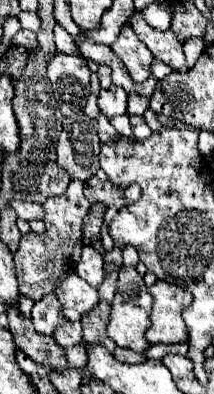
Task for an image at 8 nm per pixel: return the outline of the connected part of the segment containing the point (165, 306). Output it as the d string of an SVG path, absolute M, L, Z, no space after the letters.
M157 281L149 287L153 295L153 313L151 313L151 329L145 333L151 345L155 343L179 343L187 339L185 321L181 317L183 309L191 305L191 293L181 289L179 285Z

